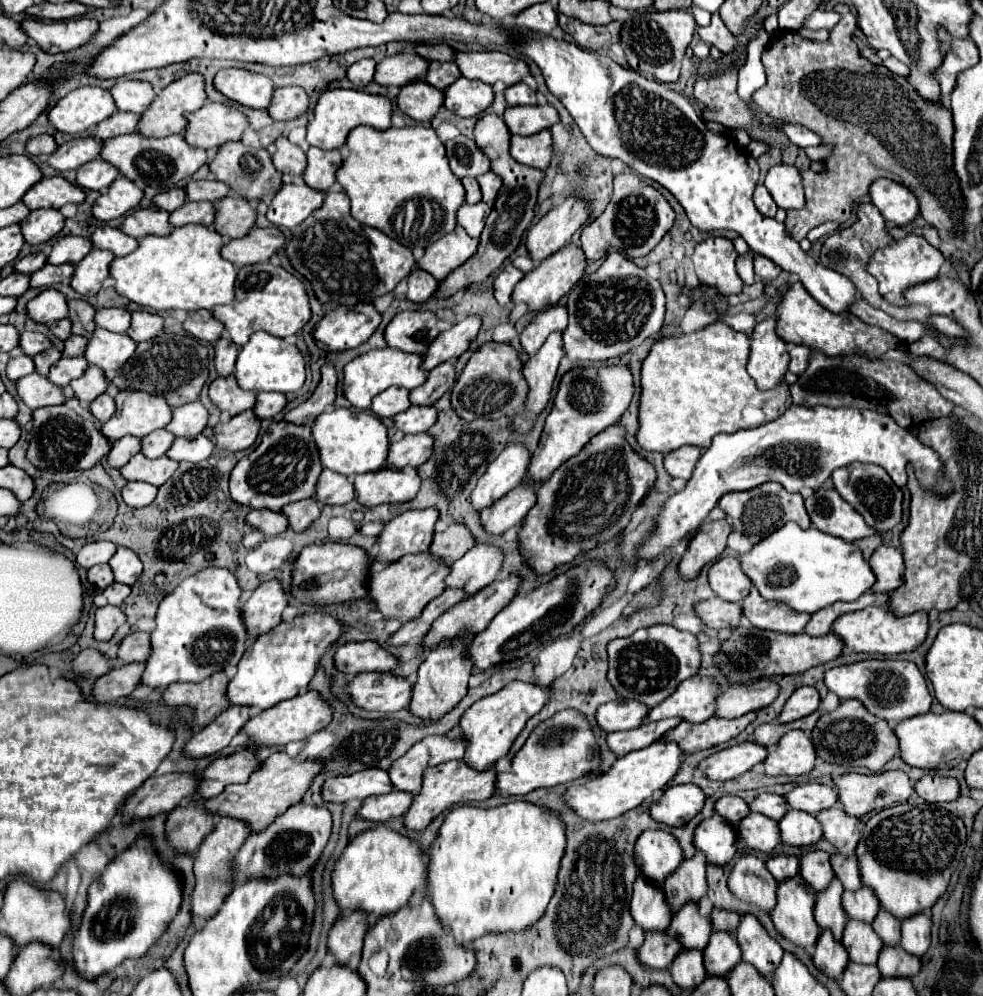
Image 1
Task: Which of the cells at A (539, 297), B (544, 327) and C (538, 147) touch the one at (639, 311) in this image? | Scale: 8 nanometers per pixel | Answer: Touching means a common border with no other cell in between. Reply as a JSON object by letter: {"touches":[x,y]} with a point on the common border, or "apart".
{"A":{"touches":[575,283]},"B":{"touches":[568,318]},"C":"apart"}

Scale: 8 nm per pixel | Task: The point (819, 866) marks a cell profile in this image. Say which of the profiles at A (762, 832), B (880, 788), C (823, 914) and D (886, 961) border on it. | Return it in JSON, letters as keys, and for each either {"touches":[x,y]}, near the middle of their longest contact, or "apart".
{"A":"apart","B":"apart","C":{"touches":[827,887]},"D":"apart"}

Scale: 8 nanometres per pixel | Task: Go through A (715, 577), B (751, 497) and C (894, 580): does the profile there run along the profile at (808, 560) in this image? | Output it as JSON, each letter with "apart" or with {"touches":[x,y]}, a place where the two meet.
{"A":{"touches":[744,572]},"B":{"touches":[781,527]},"C":{"touches":[873,572]}}

